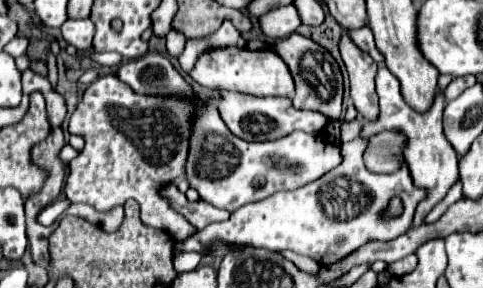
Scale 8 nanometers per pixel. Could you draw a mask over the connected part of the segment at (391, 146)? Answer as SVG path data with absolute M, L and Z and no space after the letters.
M389 129L375 133L367 139L367 149L363 153L365 167L371 173L395 173L403 163L403 149L405 149L405 135Z

